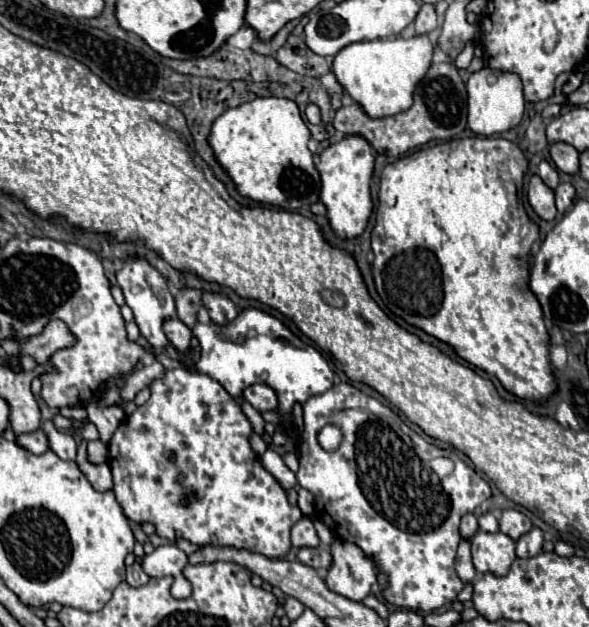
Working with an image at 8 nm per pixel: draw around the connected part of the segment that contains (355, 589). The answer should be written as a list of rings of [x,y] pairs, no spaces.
[[[334,538],[330,544],[332,566],[328,568],[326,584],[332,592],[362,602],[376,584],[376,568],[370,558],[352,542]]]

